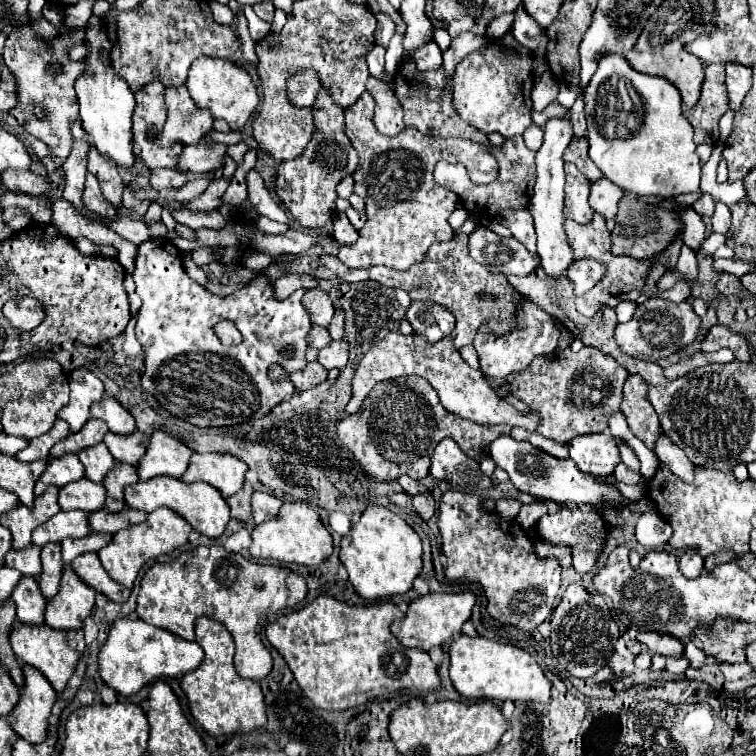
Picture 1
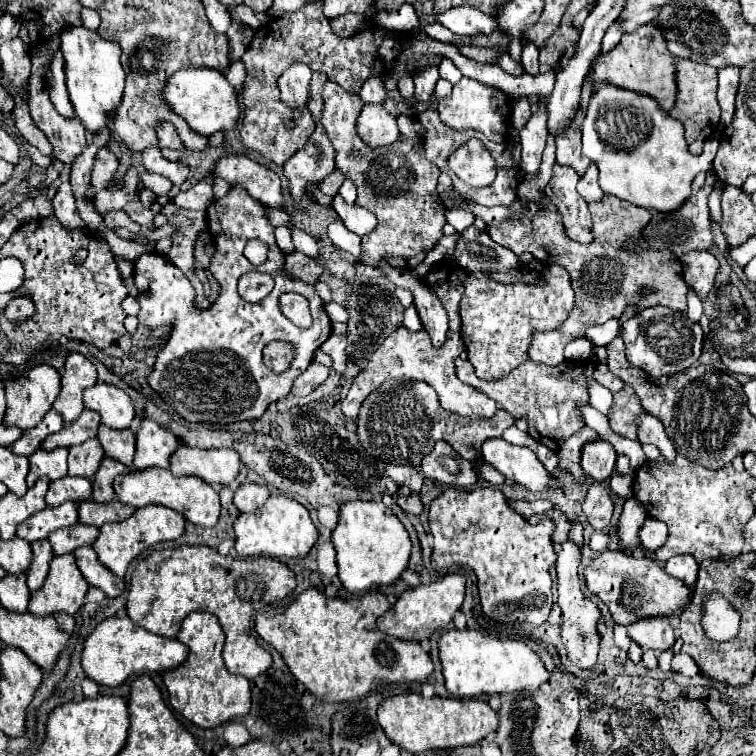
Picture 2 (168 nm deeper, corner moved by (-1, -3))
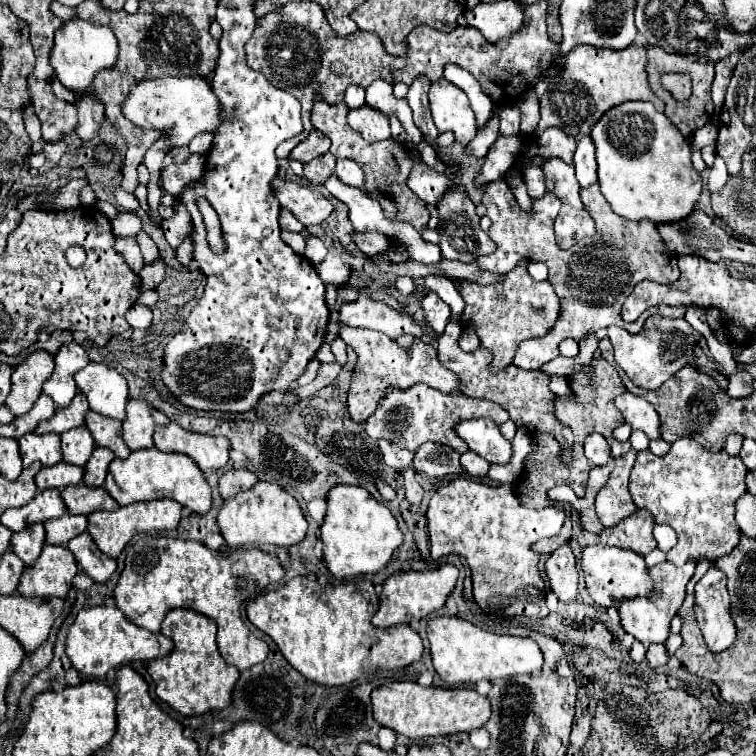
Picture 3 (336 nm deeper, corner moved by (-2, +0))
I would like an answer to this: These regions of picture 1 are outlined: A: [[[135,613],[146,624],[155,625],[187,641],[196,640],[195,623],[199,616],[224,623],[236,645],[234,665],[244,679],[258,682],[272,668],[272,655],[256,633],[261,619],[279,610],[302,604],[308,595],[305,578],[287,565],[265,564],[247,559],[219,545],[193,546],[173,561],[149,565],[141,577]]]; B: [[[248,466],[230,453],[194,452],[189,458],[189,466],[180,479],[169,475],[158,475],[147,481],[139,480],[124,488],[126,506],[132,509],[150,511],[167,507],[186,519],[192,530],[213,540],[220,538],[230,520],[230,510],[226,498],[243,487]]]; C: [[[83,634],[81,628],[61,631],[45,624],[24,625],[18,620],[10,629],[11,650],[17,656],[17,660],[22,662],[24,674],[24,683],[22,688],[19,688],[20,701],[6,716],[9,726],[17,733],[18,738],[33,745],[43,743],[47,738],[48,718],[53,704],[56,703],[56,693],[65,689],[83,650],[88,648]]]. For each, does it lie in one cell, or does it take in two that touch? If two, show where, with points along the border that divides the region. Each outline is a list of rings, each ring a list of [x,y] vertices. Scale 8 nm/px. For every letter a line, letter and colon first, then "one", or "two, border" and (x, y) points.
A: one
B: two, border (179, 480), (185, 482), (204, 481), (212, 485), (225, 498)
C: two, border (22, 664), (26, 663), (34, 666), (56, 692)

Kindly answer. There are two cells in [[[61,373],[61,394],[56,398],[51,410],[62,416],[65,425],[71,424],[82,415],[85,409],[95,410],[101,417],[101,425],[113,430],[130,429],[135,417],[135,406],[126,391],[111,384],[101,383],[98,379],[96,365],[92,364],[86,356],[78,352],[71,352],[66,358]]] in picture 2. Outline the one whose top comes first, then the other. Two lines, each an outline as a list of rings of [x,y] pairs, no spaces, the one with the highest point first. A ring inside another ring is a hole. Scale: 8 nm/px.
[[[71,352],[66,358],[61,373],[61,394],[56,398],[51,410],[62,416],[65,425],[71,424],[85,410],[83,402],[84,390],[99,383],[96,365],[86,356]]]
[[[96,383],[84,390],[85,409],[95,410],[101,417],[101,425],[113,430],[130,429],[135,417],[135,406],[126,391],[111,384]]]

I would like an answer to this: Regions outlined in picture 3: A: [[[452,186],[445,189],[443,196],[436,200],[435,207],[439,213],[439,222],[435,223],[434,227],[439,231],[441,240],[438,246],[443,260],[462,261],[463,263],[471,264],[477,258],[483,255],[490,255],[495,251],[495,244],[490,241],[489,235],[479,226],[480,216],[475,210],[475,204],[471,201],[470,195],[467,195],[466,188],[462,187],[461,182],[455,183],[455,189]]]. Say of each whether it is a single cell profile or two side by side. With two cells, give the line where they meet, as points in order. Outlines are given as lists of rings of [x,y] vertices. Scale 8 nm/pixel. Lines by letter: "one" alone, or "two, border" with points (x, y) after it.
A: one

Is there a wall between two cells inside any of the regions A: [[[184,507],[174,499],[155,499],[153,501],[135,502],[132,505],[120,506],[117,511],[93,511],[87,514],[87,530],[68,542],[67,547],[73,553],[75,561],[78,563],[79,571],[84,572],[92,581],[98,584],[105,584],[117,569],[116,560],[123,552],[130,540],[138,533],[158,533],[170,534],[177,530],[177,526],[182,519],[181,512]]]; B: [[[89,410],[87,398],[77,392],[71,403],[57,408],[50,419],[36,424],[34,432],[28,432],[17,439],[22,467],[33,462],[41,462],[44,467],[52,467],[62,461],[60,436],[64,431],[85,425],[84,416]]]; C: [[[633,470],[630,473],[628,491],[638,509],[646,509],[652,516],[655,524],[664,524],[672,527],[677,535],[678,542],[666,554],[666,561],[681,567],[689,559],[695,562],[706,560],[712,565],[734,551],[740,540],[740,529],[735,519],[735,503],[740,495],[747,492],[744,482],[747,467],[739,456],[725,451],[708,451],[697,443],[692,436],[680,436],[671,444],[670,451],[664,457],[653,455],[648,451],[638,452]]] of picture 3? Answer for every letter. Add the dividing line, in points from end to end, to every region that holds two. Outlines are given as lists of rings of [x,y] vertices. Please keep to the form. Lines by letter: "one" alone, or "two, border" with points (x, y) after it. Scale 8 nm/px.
A: two, border (86, 531), (102, 552), (116, 559)
B: two, border (34, 432), (39, 434), (54, 432), (59, 436)
C: one

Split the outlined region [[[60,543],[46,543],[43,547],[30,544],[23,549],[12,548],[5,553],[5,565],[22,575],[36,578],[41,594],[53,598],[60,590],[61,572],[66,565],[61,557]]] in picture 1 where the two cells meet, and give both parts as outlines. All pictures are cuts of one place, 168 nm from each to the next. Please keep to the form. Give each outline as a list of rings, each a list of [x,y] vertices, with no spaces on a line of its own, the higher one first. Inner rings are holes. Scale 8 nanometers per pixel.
[[[46,543],[40,549],[42,573],[36,580],[41,594],[49,599],[60,590],[61,572],[66,564],[61,557],[60,543]]]
[[[34,544],[23,547],[23,549],[12,548],[5,553],[4,564],[16,569],[22,575],[38,578],[42,573],[40,551],[38,545]]]

